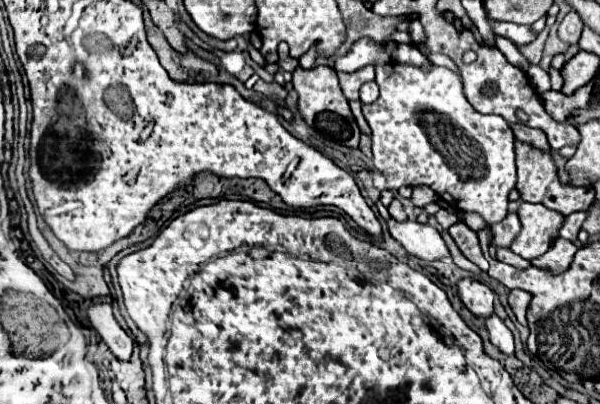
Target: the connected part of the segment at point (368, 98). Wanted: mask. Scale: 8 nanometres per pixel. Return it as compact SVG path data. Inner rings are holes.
M369 81L369 83L363 83L361 87L361 103L373 103L375 99L379 97L379 87L375 81Z

